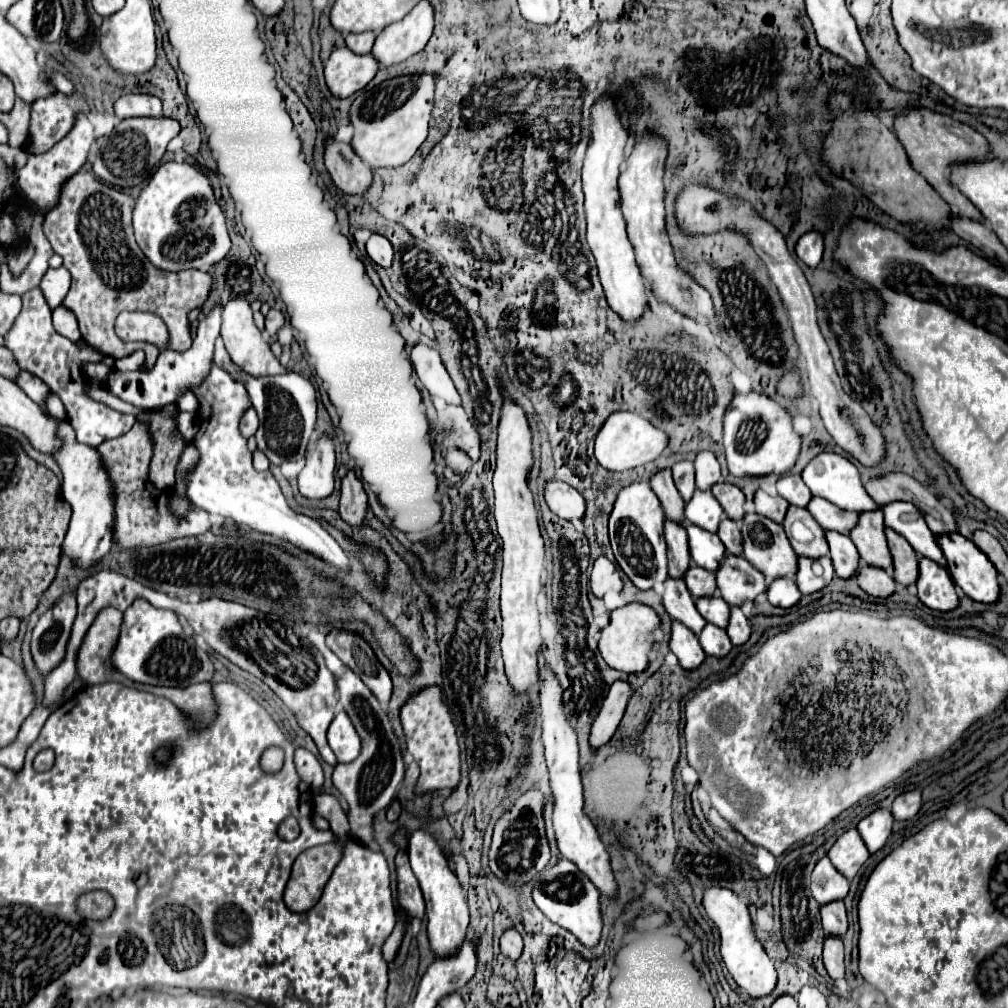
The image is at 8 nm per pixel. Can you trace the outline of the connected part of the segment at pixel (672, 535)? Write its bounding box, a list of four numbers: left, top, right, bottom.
[665,520,691,578]

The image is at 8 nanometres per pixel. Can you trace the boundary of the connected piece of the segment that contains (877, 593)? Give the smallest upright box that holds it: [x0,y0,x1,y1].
[857,564,895,598]

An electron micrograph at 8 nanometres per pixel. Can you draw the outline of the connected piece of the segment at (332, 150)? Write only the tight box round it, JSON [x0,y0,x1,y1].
[325,138,371,194]

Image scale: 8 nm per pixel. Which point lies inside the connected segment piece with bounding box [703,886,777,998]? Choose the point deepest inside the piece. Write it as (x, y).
(747, 962)

